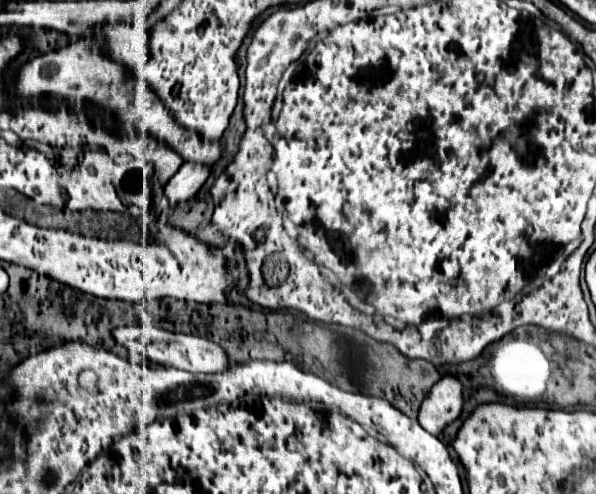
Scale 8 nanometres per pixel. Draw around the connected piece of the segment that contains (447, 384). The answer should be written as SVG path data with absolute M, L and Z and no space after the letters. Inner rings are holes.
M444 375L422 401L418 411L418 423L438 435L448 423L452 423L462 411L462 383L454 375Z

